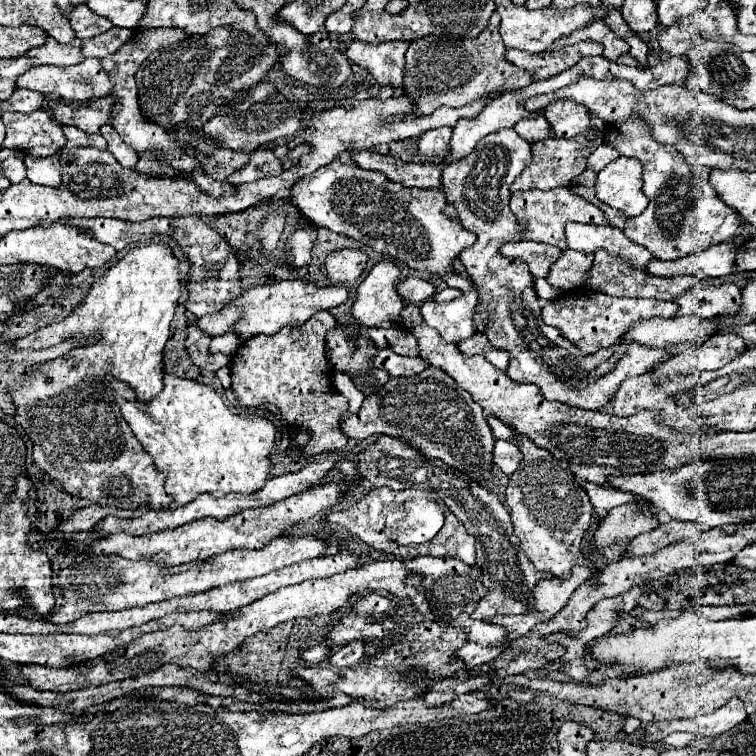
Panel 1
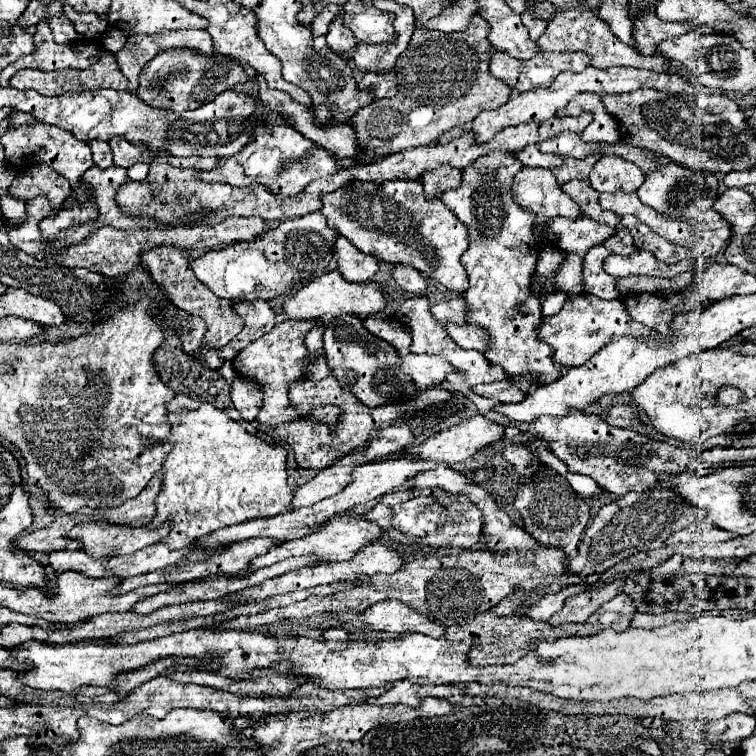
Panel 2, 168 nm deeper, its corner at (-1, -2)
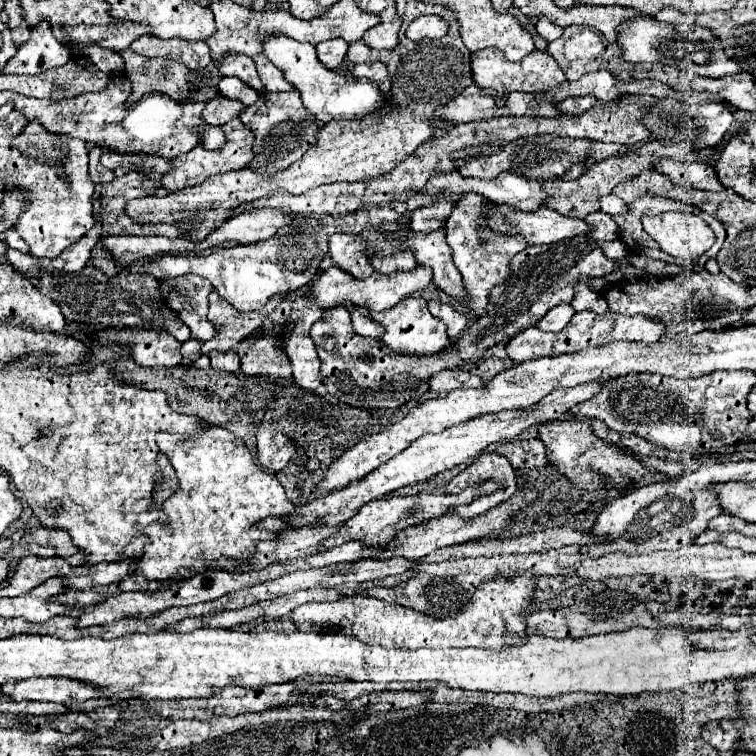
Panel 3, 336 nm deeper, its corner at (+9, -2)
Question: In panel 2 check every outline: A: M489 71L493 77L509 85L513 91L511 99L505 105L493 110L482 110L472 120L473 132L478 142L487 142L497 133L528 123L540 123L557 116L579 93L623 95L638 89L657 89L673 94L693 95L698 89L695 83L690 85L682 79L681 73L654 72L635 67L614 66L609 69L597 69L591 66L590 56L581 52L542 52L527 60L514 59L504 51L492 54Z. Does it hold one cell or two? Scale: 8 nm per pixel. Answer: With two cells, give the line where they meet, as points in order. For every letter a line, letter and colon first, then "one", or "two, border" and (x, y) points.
A: two, border (590, 66), (579, 72), (560, 72), (548, 86), (513, 94)

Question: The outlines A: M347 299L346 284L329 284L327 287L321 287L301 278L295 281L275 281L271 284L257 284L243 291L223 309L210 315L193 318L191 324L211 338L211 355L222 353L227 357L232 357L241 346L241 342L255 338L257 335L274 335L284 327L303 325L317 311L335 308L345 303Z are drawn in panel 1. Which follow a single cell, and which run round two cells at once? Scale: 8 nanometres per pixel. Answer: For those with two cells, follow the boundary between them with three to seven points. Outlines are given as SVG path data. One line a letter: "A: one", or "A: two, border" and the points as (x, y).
A: two, border (211, 338), (231, 331), (242, 341)

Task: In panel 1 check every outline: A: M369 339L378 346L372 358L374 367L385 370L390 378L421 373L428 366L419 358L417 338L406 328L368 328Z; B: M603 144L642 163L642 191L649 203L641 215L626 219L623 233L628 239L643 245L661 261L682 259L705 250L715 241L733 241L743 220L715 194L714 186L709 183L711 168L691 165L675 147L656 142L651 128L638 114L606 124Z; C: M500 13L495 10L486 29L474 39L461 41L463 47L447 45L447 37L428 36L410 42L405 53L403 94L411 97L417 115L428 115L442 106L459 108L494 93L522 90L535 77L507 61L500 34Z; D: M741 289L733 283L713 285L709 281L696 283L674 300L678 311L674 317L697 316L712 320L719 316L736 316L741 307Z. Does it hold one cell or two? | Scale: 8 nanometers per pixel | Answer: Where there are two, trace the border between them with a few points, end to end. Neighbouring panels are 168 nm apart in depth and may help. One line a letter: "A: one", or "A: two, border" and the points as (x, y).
A: two, border (379, 347), (387, 346), (398, 354), (417, 356)
B: one
C: one
D: one

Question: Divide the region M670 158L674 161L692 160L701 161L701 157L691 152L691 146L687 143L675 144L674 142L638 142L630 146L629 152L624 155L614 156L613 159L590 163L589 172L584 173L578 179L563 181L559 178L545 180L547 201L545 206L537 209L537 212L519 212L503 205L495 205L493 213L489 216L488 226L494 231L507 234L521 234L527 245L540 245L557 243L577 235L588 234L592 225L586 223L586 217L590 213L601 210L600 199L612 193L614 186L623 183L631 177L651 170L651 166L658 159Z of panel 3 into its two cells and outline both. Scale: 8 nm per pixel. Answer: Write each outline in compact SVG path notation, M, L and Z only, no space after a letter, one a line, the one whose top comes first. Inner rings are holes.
M638 142L630 146L629 152L624 155L614 156L613 159L590 163L589 172L584 173L578 179L572 181L563 181L559 178L545 180L545 190L547 193L547 201L545 206L554 209L566 217L586 220L590 213L596 213L601 210L600 199L612 193L614 186L623 183L631 177L651 170L651 166L658 159L670 158L674 161L692 160L701 161L701 157L691 152L691 146L687 143L675 144L674 142Z
M495 205L488 226L501 233L521 234L527 245L557 243L588 234L592 229L592 225L586 223L586 220L566 217L548 206L529 213Z

